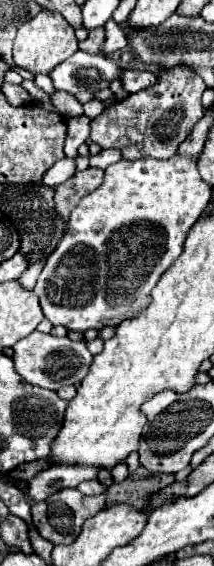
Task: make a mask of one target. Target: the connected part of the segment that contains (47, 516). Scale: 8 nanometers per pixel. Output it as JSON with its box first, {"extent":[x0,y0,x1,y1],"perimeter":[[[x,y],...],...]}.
{"extent":[27,488,107,544],"perimeter":[[[67,488],[67,490],[59,490],[55,492],[53,496],[49,496],[47,500],[43,502],[33,502],[29,500],[27,496],[27,502],[31,504],[31,512],[33,512],[33,524],[37,528],[37,532],[49,540],[51,544],[71,544],[79,532],[81,532],[81,526],[83,522],[89,518],[89,516],[95,516],[97,512],[101,512],[107,504],[107,492],[99,494],[99,496],[83,496],[77,488]]]}

